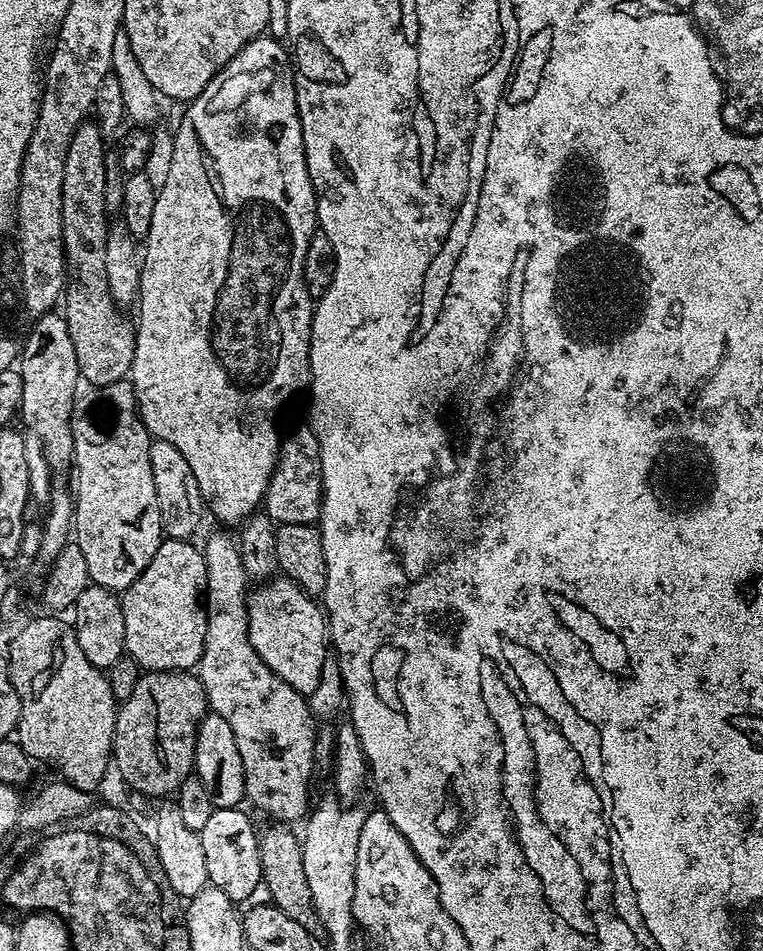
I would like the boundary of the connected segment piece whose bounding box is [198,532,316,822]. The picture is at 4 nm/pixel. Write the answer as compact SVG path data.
M216 532L209 538L205 544L202 544L204 553L204 561L206 562L206 611L208 613L208 621L206 622L206 638L204 639L204 649L202 650L202 658L198 665L198 675L202 686L206 690L206 698L208 699L208 707L213 712L217 712L222 718L226 718L226 722L230 726L230 730L234 730L234 742L238 742L238 754L242 754L242 770L244 771L244 794L256 808L261 808L268 816L273 816L272 820L276 822L291 822L290 820L299 821L301 817L309 811L308 804L308 783L312 780L312 759L316 756L316 726L312 709L308 706L307 699L290 686L286 686L286 682L282 682L282 678L278 678L278 674L274 674L274 670L270 670L270 666L266 666L266 662L262 662L262 658L258 658L258 654L254 650L254 646L250 644L248 637L248 606L246 603L246 589L249 587L250 581L244 572L242 566L242 558L240 557L240 549L237 541L232 540L224 532Z

